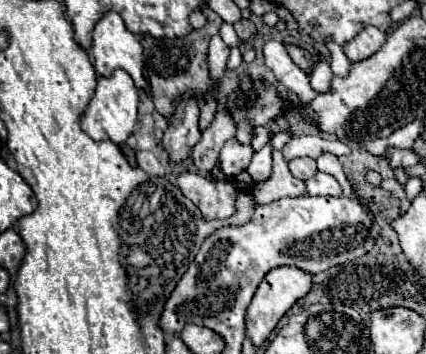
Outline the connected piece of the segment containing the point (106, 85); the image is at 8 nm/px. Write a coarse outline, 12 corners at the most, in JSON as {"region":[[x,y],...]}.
{"region":[[120,68],[98,76],[80,126],[122,144],[136,128],[140,90]]}

